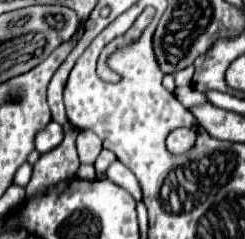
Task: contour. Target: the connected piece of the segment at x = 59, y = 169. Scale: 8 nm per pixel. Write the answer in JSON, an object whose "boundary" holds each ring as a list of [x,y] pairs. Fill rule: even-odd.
{"boundary":[[[66,123],[64,141],[56,149],[40,155],[40,159],[32,167],[32,179],[26,187],[28,199],[34,197],[34,193],[38,193],[40,189],[46,189],[50,185],[56,185],[56,181],[64,181],[66,177],[76,175],[80,167],[76,153],[76,137],[78,137],[78,129]]]}

